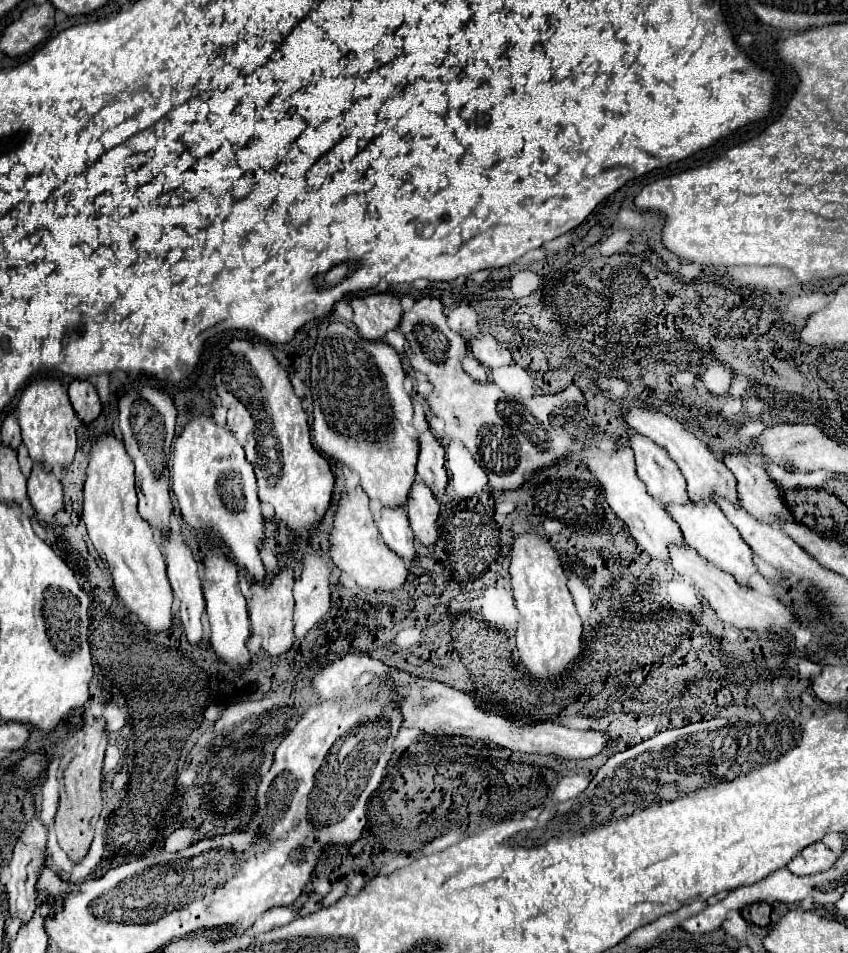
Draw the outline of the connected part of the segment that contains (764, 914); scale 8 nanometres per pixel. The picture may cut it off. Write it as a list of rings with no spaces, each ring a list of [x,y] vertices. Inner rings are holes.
[[[760,901],[758,905],[750,905],[744,913],[746,913],[746,919],[754,925],[766,927],[770,923],[770,905],[764,901]]]

